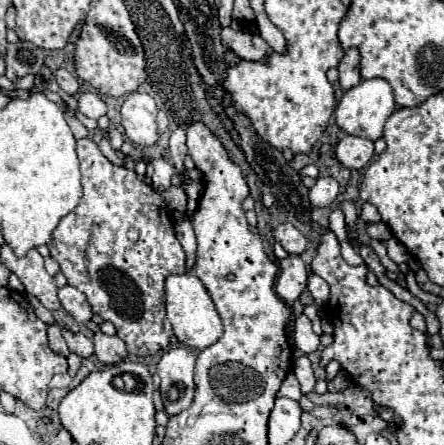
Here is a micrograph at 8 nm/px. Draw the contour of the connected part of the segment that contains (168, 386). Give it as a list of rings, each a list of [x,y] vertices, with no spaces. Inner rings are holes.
[[[171,348],[157,364],[161,378],[161,398],[167,416],[175,416],[191,406],[193,400],[195,356],[187,348]]]

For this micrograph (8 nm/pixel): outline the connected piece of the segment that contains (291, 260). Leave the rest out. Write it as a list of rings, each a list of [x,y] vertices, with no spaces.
[[[289,256],[279,262],[281,274],[275,282],[275,292],[287,304],[293,304],[307,286],[307,268],[299,256]]]

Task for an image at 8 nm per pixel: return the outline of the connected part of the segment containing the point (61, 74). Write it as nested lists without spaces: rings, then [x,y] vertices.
[[[59,68],[59,70],[55,72],[55,80],[57,80],[57,84],[59,84],[67,94],[71,94],[71,96],[77,94],[79,82],[77,82],[77,78],[75,78],[71,72],[67,72],[65,68]]]

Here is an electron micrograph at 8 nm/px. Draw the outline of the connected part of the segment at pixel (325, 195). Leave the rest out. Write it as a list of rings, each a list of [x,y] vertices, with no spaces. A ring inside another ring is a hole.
[[[317,178],[315,186],[309,190],[309,200],[315,208],[331,206],[339,194],[339,182],[335,178]]]

